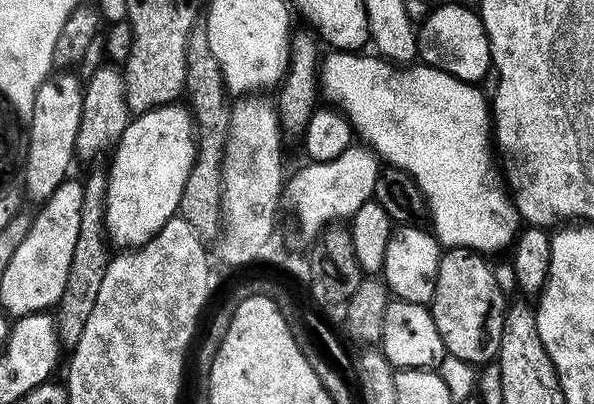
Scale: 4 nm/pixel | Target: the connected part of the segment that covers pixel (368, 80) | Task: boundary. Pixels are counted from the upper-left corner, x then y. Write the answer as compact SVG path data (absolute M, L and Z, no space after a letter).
M338 48L330 52L332 54L328 58L326 55L321 62L322 97L328 98L331 101L328 103L340 114L347 115L352 131L358 137L360 134L364 138L362 141L386 165L401 168L413 176L421 188L423 199L427 201L429 222L432 222L433 233L440 243L447 248L464 246L480 252L506 251L517 237L521 219L505 189L500 171L491 167L493 118L489 113L489 100L480 87L463 82L454 74L438 70L435 66L408 65L402 78L395 74L396 67L392 63L374 53L359 54L363 52L348 52Z

